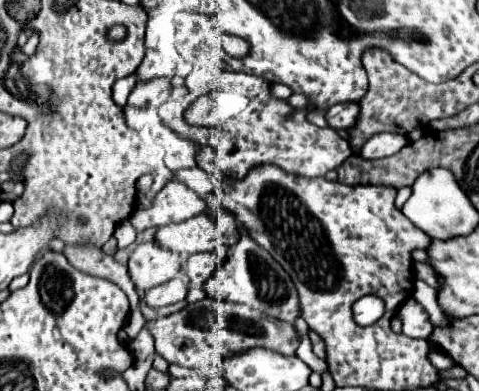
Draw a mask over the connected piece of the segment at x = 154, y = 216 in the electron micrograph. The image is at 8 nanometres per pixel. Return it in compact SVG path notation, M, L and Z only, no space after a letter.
M171 181L153 197L147 209L135 211L129 221L137 231L145 231L149 227L163 227L169 223L187 221L203 213L203 209L205 201L201 195L187 189L183 183Z

